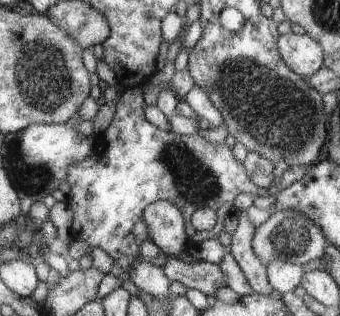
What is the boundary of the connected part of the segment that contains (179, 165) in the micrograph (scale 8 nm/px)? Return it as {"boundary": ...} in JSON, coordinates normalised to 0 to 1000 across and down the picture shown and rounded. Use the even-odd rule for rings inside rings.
{"boundary":[[[418,272],[368,282],[347,310],[341,358],[321,402],[300,421],[309,465],[274,497],[221,513],[200,528],[194,601],[185,620],[215,661],[218,684],[206,715],[212,759],[250,759],[268,782],[297,782],[324,807],[344,839],[374,864],[388,845],[391,820],[415,813],[409,782],[432,763],[432,718],[424,703],[424,661],[462,633],[509,639],[538,677],[547,734],[562,756],[562,778],[576,782],[603,756],[641,756],[659,728],[656,696],[694,668],[685,633],[703,611],[735,611],[741,620],[797,617],[782,598],[759,595],[726,554],[721,525],[697,516],[685,475],[659,453],[653,459],[615,449],[585,424],[529,427],[515,418],[479,415],[426,373],[429,326]],[[615,658],[632,668],[638,712],[615,731],[579,731],[568,718],[562,684],[571,668]]]}

